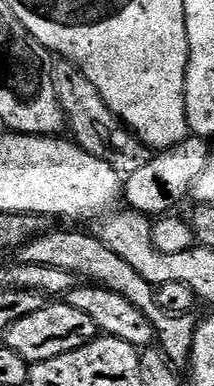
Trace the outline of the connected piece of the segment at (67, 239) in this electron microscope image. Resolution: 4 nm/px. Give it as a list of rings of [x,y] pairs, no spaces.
[[[57,230],[43,232],[17,249],[17,263],[70,271],[85,281],[93,282],[128,298],[128,302],[132,302],[132,306],[136,306],[136,310],[140,310],[140,314],[144,314],[148,322],[152,322],[157,347],[161,348],[170,363],[175,366],[185,365],[189,361],[190,351],[194,345],[195,317],[190,314],[174,316],[170,312],[165,312],[158,301],[155,285],[140,278],[140,274],[136,274],[136,270],[132,270],[132,266],[128,266],[128,262],[124,262],[120,254],[112,254],[112,250],[103,240],[89,231],[86,232],[57,232]]]

